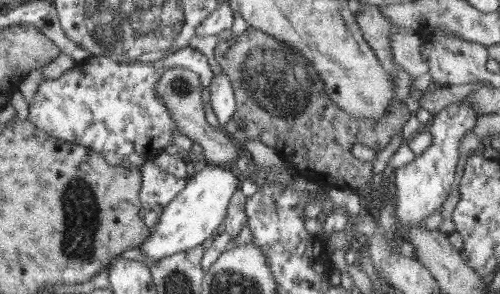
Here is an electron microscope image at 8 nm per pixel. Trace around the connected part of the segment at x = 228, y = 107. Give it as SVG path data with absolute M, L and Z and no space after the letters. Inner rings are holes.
M220 70L208 87L210 88L209 102L212 105L212 110L216 115L220 128L223 129L234 116L237 107L230 79L224 71Z

